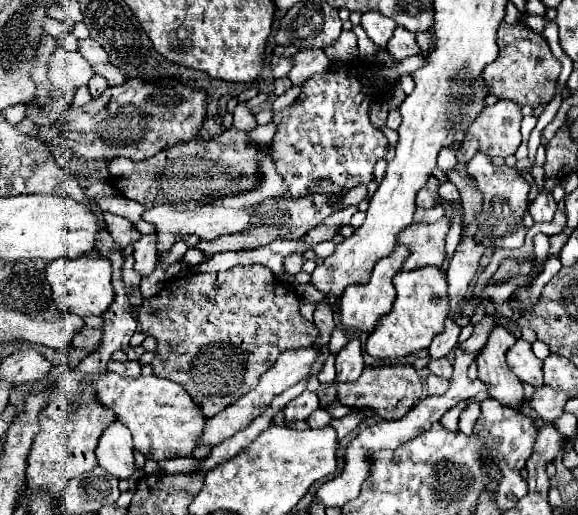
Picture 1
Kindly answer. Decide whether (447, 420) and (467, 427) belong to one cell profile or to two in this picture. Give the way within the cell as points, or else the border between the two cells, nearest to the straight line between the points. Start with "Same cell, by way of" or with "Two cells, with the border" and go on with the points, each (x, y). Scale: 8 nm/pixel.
Two cells, with the border (460, 431), (459, 418), (461, 417), (461, 412), (463, 412), (463, 410), (465, 410), (465, 408), (467, 408), (467, 406), (469, 406), (471, 402)

